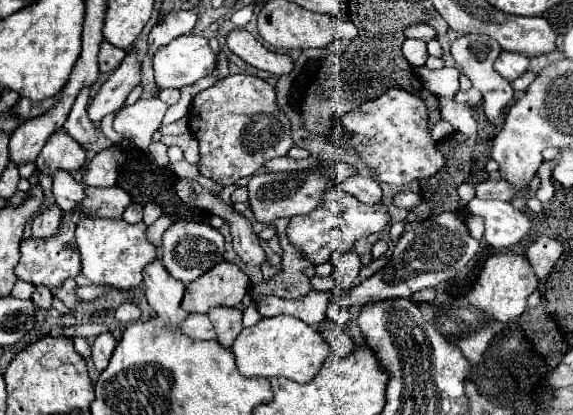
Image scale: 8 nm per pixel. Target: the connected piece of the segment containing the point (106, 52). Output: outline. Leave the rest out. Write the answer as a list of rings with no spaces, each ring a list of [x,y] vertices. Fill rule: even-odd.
[[[103,41],[101,49],[99,49],[99,69],[101,69],[101,73],[117,69],[125,55],[127,55],[127,51],[111,45],[109,41]]]

